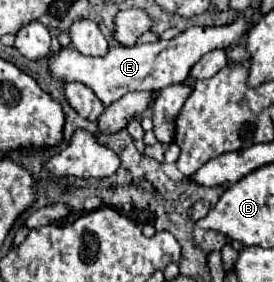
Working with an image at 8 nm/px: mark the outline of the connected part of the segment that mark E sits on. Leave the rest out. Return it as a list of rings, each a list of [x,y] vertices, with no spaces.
[[[246,17],[234,19],[228,25],[222,27],[188,27],[186,31],[178,33],[170,41],[156,41],[156,43],[144,43],[144,45],[134,45],[134,47],[112,47],[108,55],[96,59],[96,57],[86,57],[78,53],[74,47],[64,47],[54,59],[48,59],[50,71],[64,83],[68,81],[80,81],[88,85],[98,99],[104,105],[110,105],[118,101],[124,93],[130,91],[160,91],[168,85],[182,83],[192,65],[200,61],[202,55],[206,55],[212,49],[226,49],[234,47],[242,35],[250,29],[252,21]]]

